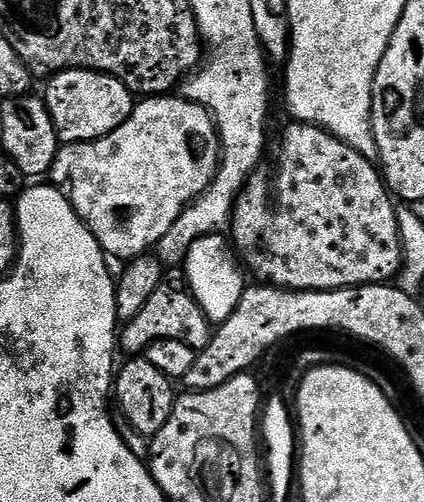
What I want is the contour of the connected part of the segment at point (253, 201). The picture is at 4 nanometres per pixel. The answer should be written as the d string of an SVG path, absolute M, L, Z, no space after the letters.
M304 121L290 123L278 141L274 193L262 171L254 172L234 200L228 233L249 276L276 289L352 289L355 285L380 285L397 278L402 266L396 201L379 166L367 154L357 153L333 137L330 130Z

